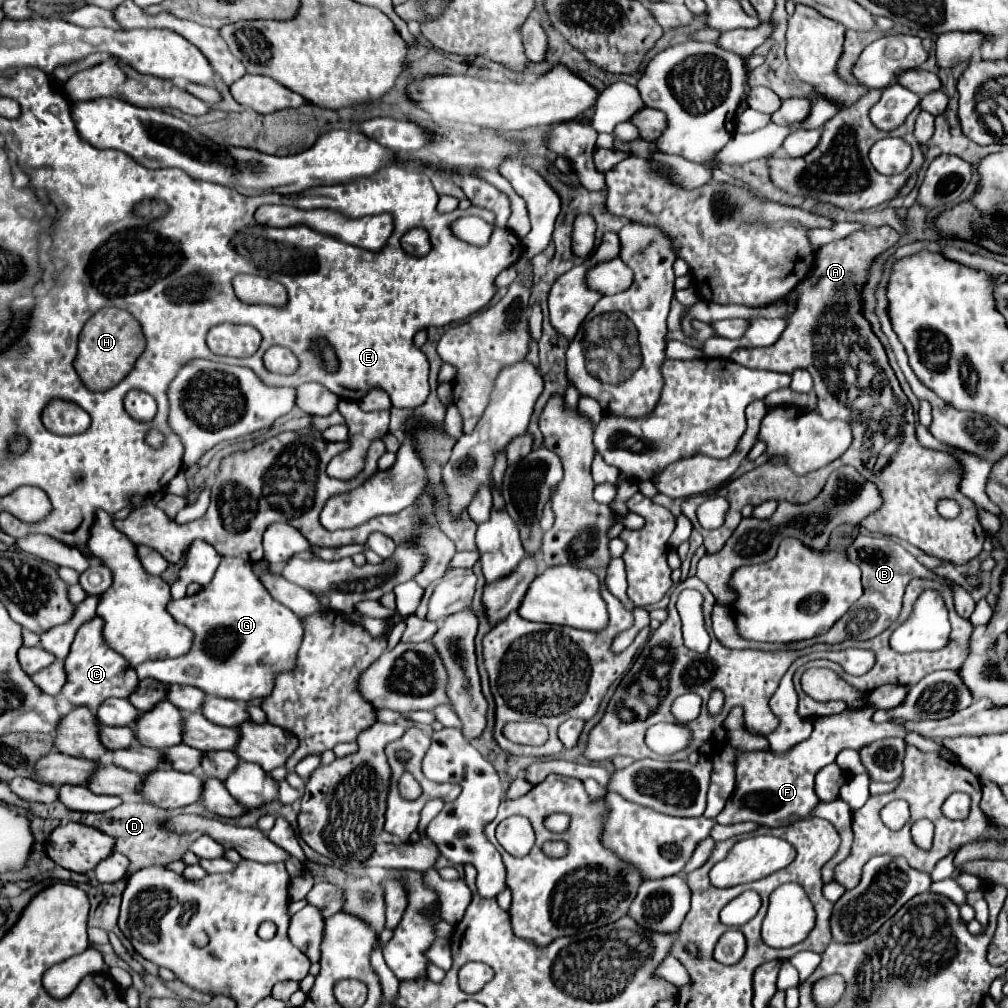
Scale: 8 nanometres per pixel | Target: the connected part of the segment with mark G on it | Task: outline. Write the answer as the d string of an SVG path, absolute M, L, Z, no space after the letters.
M223 557L209 585L197 595L169 603L169 613L179 625L195 633L193 649L177 659L149 661L139 665L139 679L157 679L167 685L193 685L207 695L251 701L263 699L273 691L277 673L293 669L297 649L301 647L303 623L285 605L277 603L265 585L255 577L245 559Z

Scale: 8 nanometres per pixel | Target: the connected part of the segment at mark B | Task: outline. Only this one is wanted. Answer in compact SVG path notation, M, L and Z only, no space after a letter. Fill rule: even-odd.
M859 535L857 541L851 543L851 559L861 567L863 571L863 589L865 593L859 597L857 603L851 605L851 609L833 623L829 633L823 633L821 637L813 637L807 641L801 641L801 647L813 645L813 643L839 643L845 639L855 639L855 641L865 641L881 631L885 631L901 613L901 599L905 593L905 587L911 579L915 577L925 577L931 579L933 573L921 569L921 563L909 555L899 543L893 539L883 541L885 537L869 537L869 535Z

